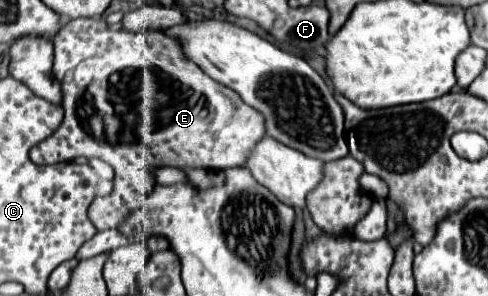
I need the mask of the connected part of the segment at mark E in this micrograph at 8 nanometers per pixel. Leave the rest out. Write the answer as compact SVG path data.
M85 17L85 19L71 19L67 21L59 31L57 35L53 37L53 45L55 45L55 65L53 65L53 73L55 73L55 79L61 83L61 93L63 93L63 111L65 111L65 117L63 117L63 123L59 125L59 129L49 135L45 141L41 141L39 145L35 145L31 149L31 161L37 163L37 165L53 165L53 163L61 163L61 161L73 161L75 157L99 157L103 159L105 163L109 163L115 171L115 177L113 177L113 191L105 197L95 197L93 203L89 205L89 219L91 223L99 229L99 231L105 231L105 229L115 229L123 217L137 209L137 207L143 207L143 199L147 195L151 195L153 187L155 187L155 177L153 177L153 171L161 165L169 165L169 167L201 167L201 169L229 169L229 167L241 167L247 163L251 151L255 149L255 145L265 137L265 117L255 111L253 107L249 107L247 103L243 103L243 99L233 93L229 87L217 83L215 79L211 79L209 75L205 75L205 71L195 65L193 61L189 61L183 53L183 45L179 39L175 37L169 37L165 33L157 33L157 41L149 39L147 43L141 43L141 33L121 33L121 31L113 31L109 29L109 25L103 21L103 19L93 19L93 17Z

